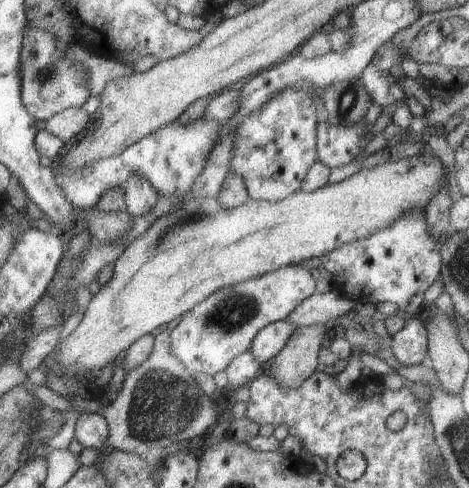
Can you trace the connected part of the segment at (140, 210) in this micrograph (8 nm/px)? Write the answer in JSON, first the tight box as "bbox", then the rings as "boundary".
{"bbox":[123,174,157,217],"boundary":[[[131,174],[123,189],[125,213],[130,217],[147,214],[157,202],[157,193],[145,178],[139,178],[139,174]]]}

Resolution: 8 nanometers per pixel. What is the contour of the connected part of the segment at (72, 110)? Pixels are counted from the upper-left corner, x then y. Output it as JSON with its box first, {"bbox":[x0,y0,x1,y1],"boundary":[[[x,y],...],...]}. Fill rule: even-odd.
{"bbox":[44,107,89,143],"boundary":[[[69,107],[48,118],[44,129],[66,143],[82,131],[89,121],[89,115],[81,107]]]}

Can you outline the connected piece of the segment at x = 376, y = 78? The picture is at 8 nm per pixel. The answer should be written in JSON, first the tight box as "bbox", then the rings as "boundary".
{"bbox":[360,64,403,107],"boundary":[[[367,64],[360,74],[361,82],[371,101],[380,107],[387,104],[397,103],[397,100],[403,100],[403,90],[396,82],[394,72],[387,70],[377,70],[375,64]]]}

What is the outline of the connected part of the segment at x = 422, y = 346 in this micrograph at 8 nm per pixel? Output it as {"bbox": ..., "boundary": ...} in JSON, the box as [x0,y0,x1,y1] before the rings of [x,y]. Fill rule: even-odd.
{"bbox":[391,317,427,366],"boundary":[[[413,317],[406,318],[403,328],[391,337],[391,354],[403,366],[427,362],[427,333],[423,322]]]}

